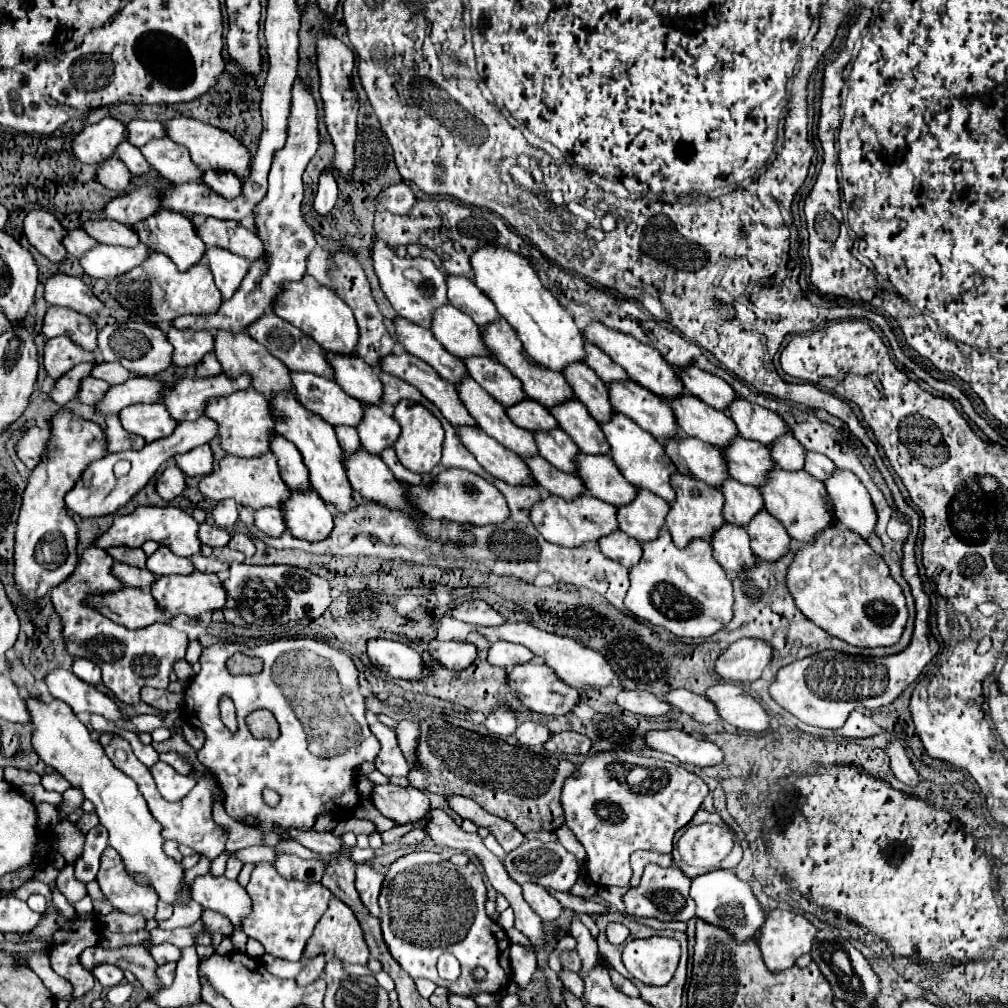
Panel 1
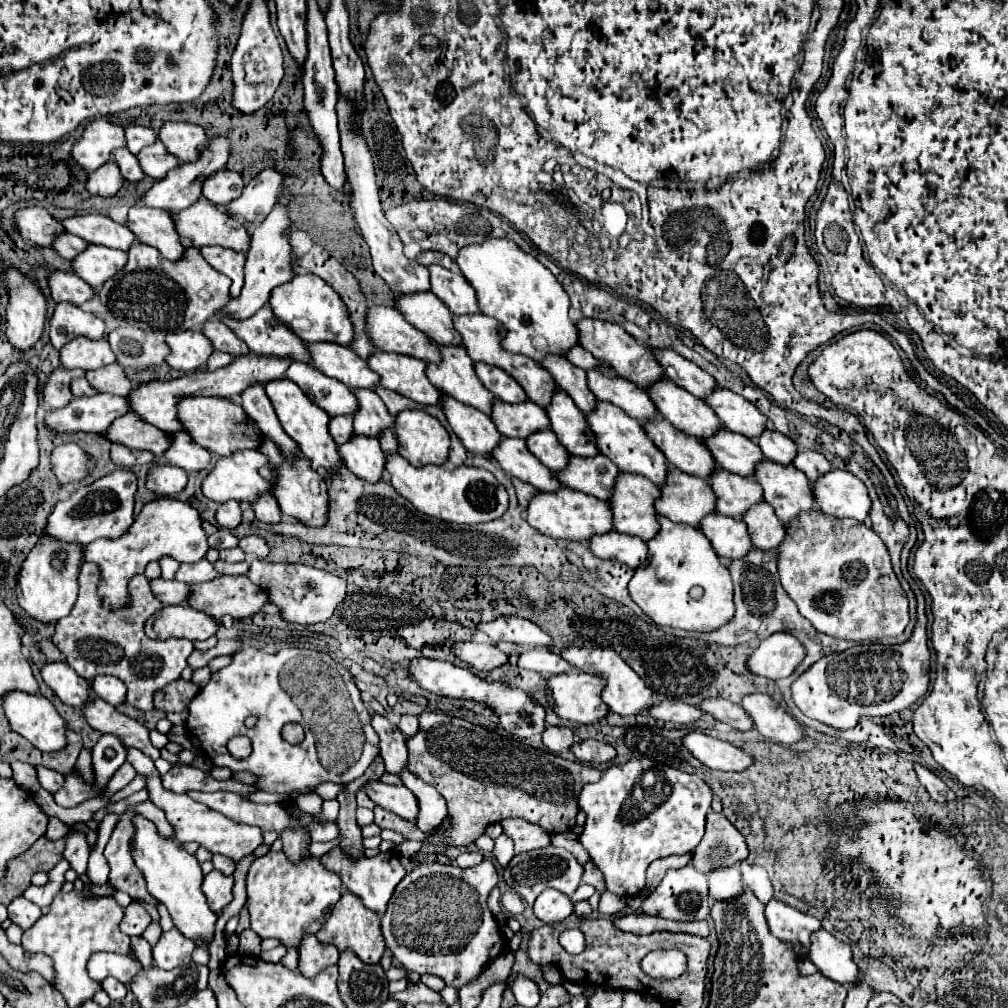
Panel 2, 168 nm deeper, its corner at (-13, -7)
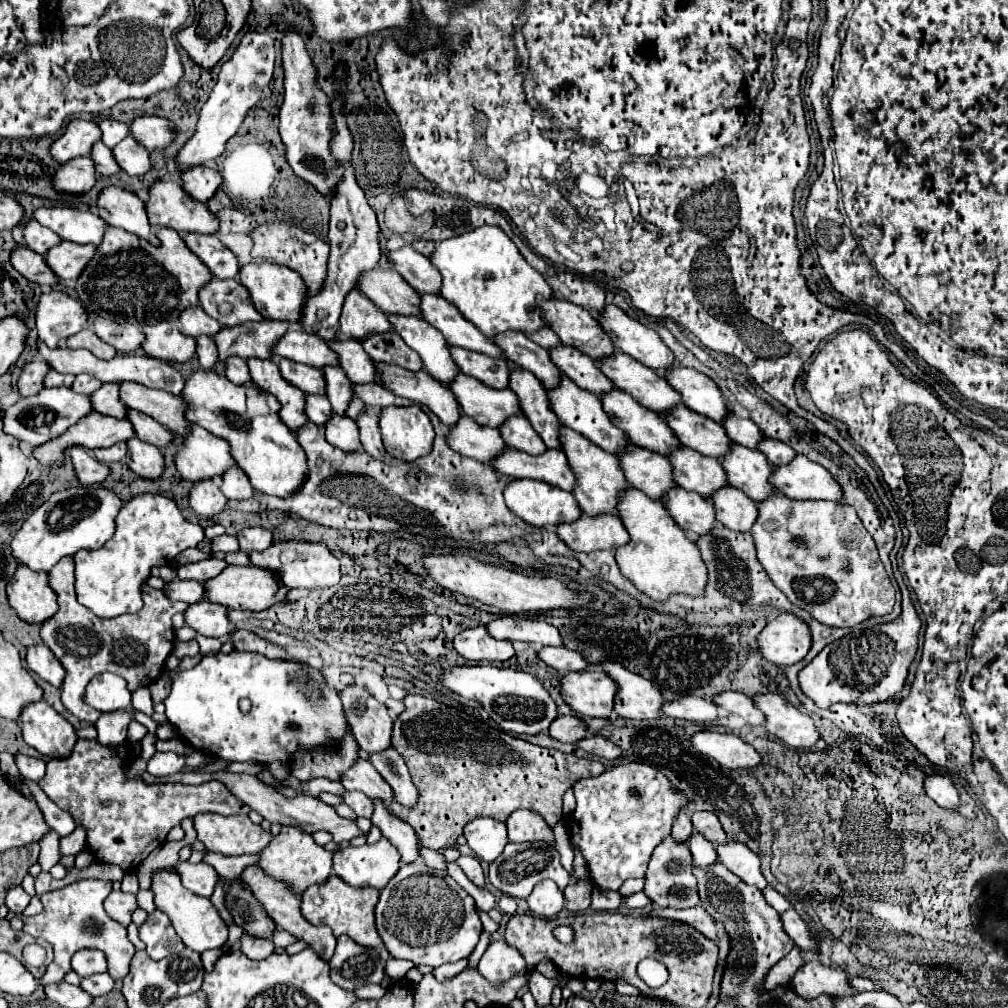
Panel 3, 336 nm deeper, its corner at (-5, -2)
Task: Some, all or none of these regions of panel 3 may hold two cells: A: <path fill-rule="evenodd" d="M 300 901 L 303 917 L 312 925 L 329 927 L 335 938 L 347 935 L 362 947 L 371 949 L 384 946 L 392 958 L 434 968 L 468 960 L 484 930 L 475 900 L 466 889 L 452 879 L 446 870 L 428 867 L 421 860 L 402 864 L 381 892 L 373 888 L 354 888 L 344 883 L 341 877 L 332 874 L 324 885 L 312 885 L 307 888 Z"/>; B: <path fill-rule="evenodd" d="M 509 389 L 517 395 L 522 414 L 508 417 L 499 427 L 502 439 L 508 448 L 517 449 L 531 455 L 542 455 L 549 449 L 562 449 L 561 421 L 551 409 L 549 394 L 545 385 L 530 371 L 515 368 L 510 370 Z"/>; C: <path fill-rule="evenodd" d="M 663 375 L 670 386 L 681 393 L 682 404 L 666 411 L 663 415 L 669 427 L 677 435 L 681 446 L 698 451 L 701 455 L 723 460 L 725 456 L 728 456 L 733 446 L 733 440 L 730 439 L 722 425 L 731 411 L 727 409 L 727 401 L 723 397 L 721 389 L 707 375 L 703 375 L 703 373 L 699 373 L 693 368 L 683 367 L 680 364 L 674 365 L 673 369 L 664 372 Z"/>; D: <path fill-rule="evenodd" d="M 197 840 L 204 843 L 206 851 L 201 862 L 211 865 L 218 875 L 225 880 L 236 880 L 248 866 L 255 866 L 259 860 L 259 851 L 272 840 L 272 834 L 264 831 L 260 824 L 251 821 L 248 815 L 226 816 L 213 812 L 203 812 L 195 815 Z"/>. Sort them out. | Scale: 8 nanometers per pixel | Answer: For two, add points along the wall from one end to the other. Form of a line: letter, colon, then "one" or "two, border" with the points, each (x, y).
A: two, border (380, 892), (373, 914), (375, 928), (384, 945)
B: two, border (522, 414), (533, 430), (547, 447)
C: two, border (681, 404), (701, 415), (721, 424)
D: two, border (206, 851), (220, 852), (224, 855), (258, 854)

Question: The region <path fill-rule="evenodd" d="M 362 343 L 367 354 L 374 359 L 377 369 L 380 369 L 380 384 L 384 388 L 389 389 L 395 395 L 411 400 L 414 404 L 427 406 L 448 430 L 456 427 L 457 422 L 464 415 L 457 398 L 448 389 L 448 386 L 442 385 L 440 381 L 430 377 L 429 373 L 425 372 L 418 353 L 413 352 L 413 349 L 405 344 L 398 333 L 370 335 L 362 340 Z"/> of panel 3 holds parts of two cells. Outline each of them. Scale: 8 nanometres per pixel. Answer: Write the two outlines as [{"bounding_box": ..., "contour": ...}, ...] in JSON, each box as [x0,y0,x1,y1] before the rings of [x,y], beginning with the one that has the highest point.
[{"bounding_box":[362,332,423,371],"contour":[[[396,332],[370,335],[362,340],[362,343],[375,363],[387,363],[410,371],[419,371],[423,368],[418,353],[413,352]]]},{"bounding_box":[376,362,462,430],"contour":[[[376,362],[380,369],[380,384],[395,395],[400,395],[414,404],[425,405],[448,430],[456,427],[462,415],[462,407],[448,386],[430,377],[425,368],[410,371],[395,365]]]}]

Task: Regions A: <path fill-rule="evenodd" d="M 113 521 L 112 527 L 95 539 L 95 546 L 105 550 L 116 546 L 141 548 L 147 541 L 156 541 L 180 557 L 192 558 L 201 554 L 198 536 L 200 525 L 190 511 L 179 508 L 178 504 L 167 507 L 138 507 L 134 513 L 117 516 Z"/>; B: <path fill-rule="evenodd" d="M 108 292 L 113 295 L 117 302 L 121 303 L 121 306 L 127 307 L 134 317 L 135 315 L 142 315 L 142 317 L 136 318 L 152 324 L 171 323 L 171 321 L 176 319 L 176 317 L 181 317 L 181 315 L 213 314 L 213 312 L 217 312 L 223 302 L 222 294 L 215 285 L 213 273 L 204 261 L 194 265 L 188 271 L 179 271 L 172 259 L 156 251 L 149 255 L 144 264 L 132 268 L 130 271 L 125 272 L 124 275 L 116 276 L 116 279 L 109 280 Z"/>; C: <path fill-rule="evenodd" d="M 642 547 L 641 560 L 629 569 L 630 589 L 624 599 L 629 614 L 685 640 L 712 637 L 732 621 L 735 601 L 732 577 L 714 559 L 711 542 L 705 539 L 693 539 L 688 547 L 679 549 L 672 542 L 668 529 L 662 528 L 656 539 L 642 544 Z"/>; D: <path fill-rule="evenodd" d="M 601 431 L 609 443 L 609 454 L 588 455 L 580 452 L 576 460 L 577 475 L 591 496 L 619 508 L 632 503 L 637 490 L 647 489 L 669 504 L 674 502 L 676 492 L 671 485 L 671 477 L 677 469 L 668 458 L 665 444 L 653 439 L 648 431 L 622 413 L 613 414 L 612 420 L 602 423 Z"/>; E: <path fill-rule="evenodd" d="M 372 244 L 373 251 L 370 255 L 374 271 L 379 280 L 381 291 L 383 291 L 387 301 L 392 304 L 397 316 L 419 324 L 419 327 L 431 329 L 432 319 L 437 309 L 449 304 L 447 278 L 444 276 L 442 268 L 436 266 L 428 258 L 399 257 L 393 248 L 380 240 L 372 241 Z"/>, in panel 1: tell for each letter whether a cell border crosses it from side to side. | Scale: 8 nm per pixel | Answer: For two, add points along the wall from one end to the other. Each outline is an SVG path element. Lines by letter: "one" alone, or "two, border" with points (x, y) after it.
A: one
B: one
C: one
D: two, border (608, 455), (620, 473), (639, 488)
E: one

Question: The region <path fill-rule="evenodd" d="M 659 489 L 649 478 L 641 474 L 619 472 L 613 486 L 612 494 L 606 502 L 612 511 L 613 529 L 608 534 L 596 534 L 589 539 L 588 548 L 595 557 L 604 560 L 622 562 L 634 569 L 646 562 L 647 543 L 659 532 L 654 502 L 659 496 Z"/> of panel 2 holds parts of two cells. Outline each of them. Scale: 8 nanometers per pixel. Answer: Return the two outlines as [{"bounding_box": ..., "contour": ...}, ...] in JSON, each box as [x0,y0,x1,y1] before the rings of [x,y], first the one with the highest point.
[{"bounding_box":[606,472,659,542],"contour":[[[619,472],[613,486],[612,494],[606,502],[612,511],[612,525],[616,532],[629,534],[641,538],[648,542],[659,532],[659,522],[657,521],[654,502],[659,496],[659,489],[649,478],[641,474]]]},{"bounding_box":[588,530,648,569],"contour":[[[610,530],[608,534],[596,534],[588,542],[588,548],[595,557],[622,562],[632,569],[643,565],[648,557],[645,541],[615,530]]]}]

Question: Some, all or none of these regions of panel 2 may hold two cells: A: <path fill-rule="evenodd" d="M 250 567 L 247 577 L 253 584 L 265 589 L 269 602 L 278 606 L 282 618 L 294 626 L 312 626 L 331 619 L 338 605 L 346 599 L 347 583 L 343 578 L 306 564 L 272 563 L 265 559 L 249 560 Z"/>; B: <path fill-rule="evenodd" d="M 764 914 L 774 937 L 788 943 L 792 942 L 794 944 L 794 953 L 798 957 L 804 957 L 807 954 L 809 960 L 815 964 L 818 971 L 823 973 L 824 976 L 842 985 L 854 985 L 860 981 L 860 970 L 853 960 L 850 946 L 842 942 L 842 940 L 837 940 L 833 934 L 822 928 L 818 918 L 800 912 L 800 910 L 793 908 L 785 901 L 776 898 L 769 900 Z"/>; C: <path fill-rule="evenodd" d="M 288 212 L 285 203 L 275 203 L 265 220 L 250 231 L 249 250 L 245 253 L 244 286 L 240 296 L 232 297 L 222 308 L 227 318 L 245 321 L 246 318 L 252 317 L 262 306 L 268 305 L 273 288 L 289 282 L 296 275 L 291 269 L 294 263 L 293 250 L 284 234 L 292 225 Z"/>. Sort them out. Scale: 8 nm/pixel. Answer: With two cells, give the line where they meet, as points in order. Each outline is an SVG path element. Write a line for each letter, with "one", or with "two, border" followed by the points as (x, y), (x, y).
A: one
B: two, border (821, 927), (816, 929), (809, 937), (810, 943), (807, 953)
C: one

